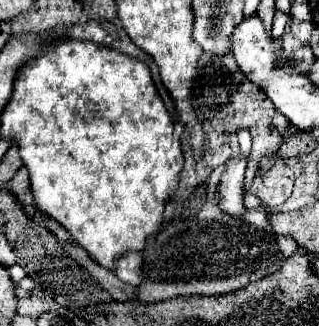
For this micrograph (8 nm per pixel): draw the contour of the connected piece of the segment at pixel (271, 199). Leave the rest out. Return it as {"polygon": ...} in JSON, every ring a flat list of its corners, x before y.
{"polygon":[[276,159,276,163,266,173,268,177,260,177,260,175,252,177,246,183,246,191,254,193,266,209,272,209,282,205,290,197,294,185,294,173,290,167,286,167,282,159]]}

